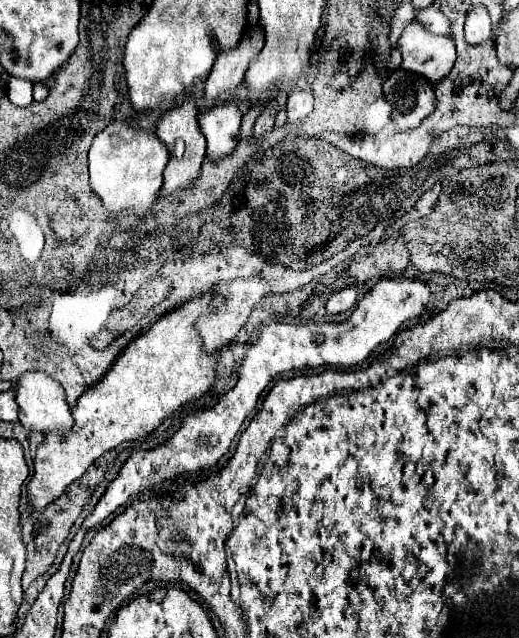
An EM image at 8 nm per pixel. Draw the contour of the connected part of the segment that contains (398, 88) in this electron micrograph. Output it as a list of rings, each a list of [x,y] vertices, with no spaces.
[[[405,69],[393,71],[383,81],[383,95],[393,105],[393,121],[399,129],[413,129],[435,111],[433,85]]]

